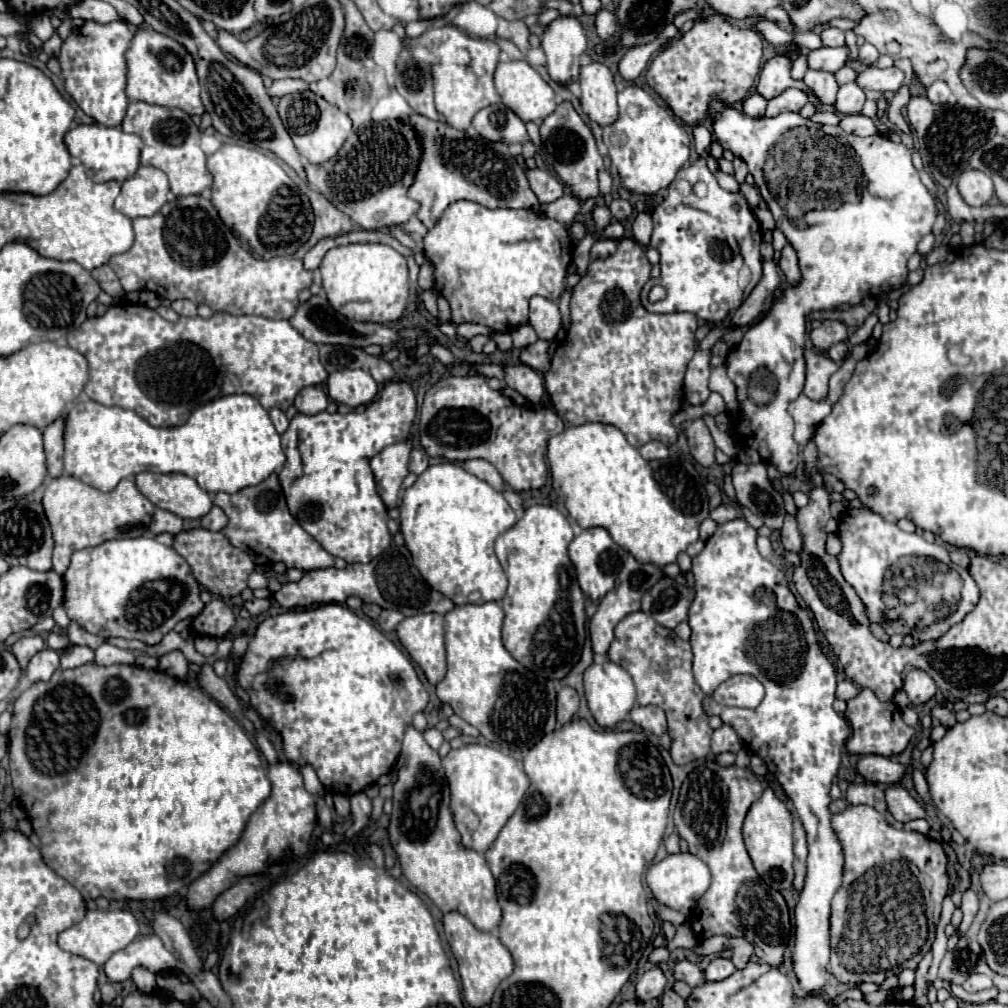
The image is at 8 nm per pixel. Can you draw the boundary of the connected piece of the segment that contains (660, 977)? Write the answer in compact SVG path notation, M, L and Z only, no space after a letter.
M653 966L637 982L637 1000L647 1002L647 1000L653 1000L653 998L659 998L663 994L665 986L667 986L665 972L659 966Z

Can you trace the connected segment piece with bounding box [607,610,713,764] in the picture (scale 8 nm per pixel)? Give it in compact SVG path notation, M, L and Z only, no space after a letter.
M639 610L617 624L615 640L609 646L607 658L631 674L637 688L637 702L641 706L653 704L663 708L667 714L671 736L669 752L675 764L687 764L709 754L713 728L709 726L709 716L703 710L703 700L707 696L693 678L693 653L689 641L680 639L672 630L659 630L655 620Z

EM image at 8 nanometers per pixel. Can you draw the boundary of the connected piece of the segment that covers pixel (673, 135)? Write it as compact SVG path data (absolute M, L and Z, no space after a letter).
M627 86L623 92L619 92L619 120L605 126L603 128L603 142L609 148L609 158L613 162L613 166L619 172L621 182L625 184L627 190L637 192L637 194L655 194L661 188L667 188L675 174L683 168L683 164L689 160L689 146L691 146L691 138L689 134L683 130L683 126L671 116L671 110L657 100L649 90L641 88L641 86Z

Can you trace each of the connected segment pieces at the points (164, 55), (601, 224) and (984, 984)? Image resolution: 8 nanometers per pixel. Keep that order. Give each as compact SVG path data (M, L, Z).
M139 28L127 50L127 96L157 106L179 108L187 114L203 114L199 82L191 54L175 40L149 28Z
M595 206L593 210L593 220L595 220L595 226L601 230L605 228L609 222L611 222L611 212L607 206Z
M971 974L965 982L963 982L963 988L969 990L969 992L979 992L979 990L987 990L991 988L993 982L991 978L987 978L985 974Z

